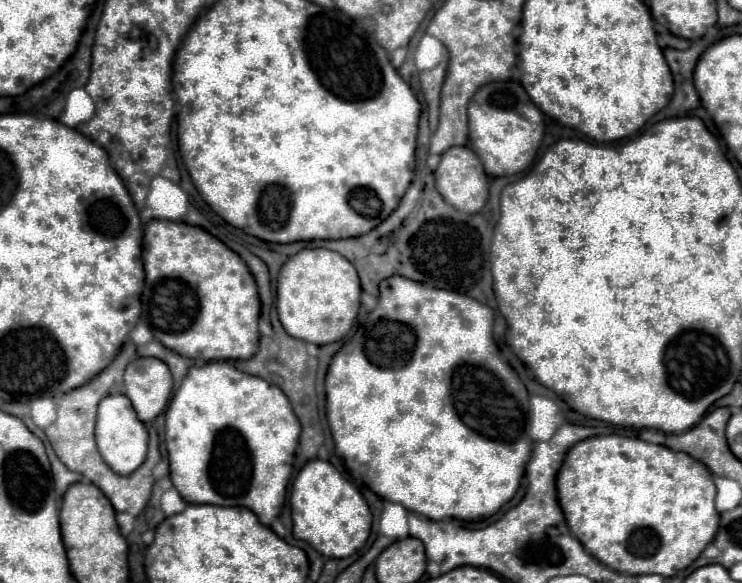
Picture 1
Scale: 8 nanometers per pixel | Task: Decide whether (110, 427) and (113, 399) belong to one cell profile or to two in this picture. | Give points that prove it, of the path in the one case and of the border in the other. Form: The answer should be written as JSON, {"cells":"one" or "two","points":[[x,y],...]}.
{"cells":"one","points":[[110,413]]}

